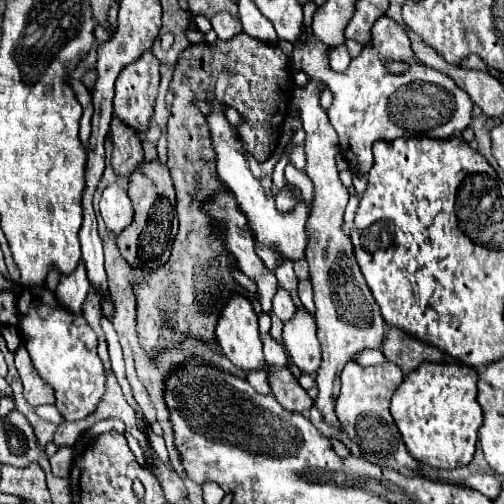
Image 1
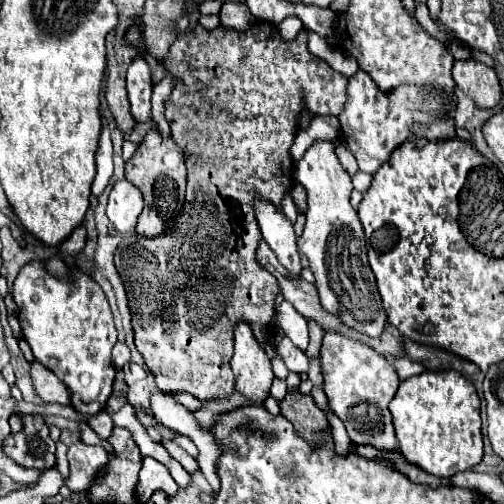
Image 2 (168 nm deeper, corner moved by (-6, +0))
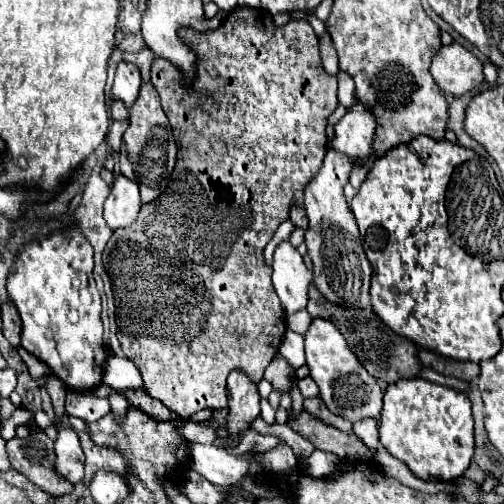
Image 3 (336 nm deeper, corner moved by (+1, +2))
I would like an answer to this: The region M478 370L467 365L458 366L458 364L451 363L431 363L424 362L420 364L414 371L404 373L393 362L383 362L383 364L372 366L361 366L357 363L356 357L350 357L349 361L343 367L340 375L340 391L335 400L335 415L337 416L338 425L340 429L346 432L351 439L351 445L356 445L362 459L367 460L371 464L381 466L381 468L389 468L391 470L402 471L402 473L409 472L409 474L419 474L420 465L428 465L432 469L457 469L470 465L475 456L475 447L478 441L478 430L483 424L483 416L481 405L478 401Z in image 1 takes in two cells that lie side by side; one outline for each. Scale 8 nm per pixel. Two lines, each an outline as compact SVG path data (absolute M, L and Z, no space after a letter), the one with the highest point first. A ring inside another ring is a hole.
M355 356L350 357L340 375L335 415L340 429L349 435L351 445L356 445L362 459L381 468L419 474L421 463L407 451L390 411L391 397L403 379L404 373L389 360L383 364L361 366Z
M424 362L417 369L404 375L402 383L391 397L390 411L401 433L407 451L422 465L432 469L457 469L470 465L475 456L478 430L483 424L481 405L478 401L478 370L467 365Z

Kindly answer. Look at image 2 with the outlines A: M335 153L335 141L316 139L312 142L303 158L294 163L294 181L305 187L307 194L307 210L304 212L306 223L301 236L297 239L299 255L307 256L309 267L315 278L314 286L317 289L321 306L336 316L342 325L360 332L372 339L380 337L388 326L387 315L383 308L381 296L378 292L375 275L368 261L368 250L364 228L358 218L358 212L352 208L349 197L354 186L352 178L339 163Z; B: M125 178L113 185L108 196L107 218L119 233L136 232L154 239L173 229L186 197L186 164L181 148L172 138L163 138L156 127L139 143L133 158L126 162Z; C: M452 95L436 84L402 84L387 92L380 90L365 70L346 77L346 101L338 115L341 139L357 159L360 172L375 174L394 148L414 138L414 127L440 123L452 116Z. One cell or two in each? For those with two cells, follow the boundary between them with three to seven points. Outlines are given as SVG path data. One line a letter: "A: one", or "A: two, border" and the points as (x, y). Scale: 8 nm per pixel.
A: one
B: two, border (124, 179), (140, 192), (143, 201), (143, 207), (138, 214), (134, 230)
C: one

